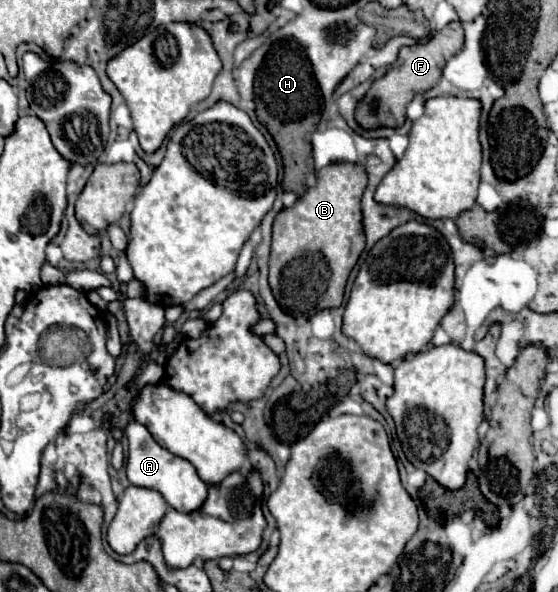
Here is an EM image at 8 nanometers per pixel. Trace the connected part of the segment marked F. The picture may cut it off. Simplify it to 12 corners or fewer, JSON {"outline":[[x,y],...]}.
{"outline":[[459,20],[405,46],[357,102],[363,130],[399,128],[463,46]]}

